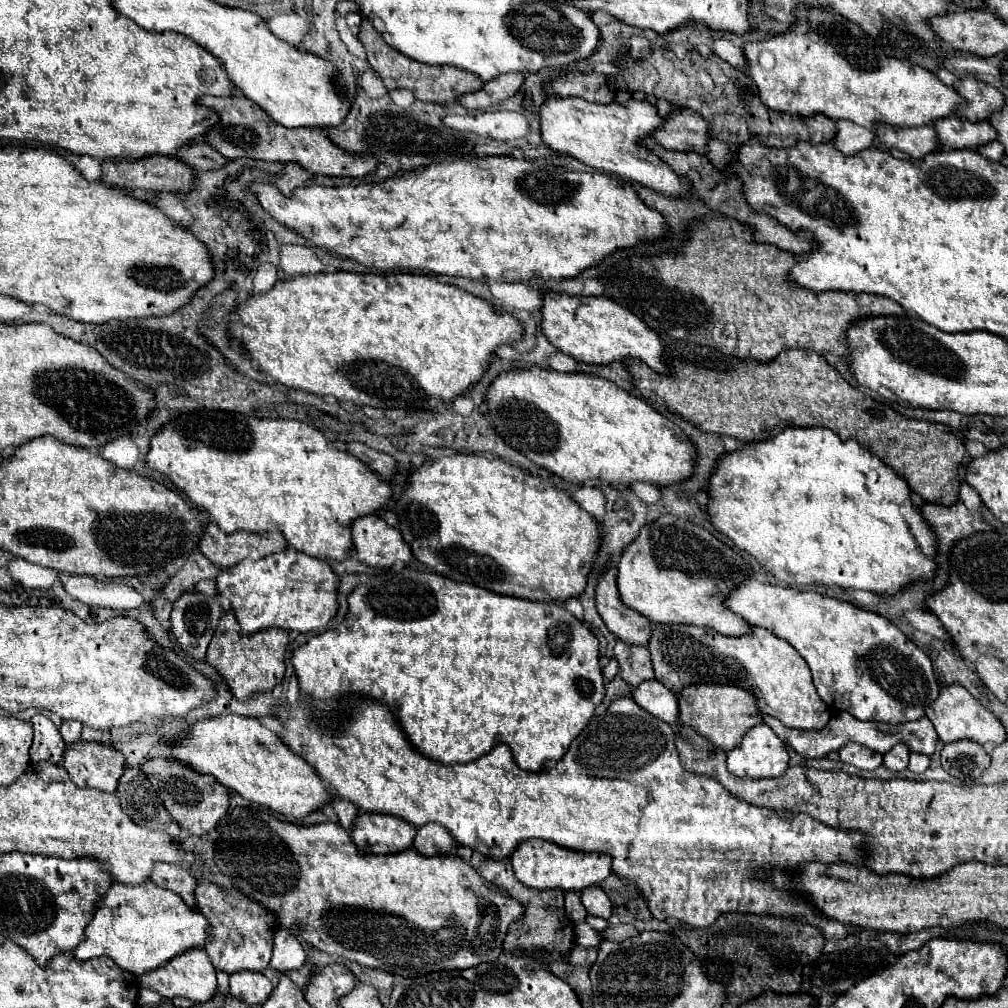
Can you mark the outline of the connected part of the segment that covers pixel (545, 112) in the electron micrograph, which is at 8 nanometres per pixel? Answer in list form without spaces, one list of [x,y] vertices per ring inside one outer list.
[[[550,96],[540,108],[540,136],[542,144],[558,156],[570,156],[578,162],[602,170],[606,174],[616,174],[628,178],[646,188],[668,196],[688,194],[688,180],[678,178],[658,156],[650,154],[646,148],[638,148],[636,140],[652,134],[662,118],[656,106],[648,100],[630,100],[626,104],[594,104],[584,98],[556,98]]]

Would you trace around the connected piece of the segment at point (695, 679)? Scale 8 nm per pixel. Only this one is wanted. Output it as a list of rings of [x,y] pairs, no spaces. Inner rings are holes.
[[[654,624],[652,636],[648,642],[648,650],[652,656],[656,680],[662,682],[666,688],[670,688],[676,694],[682,692],[690,684],[698,686],[698,684],[732,684],[734,682],[734,686],[746,688],[752,694],[756,694],[758,702],[764,704],[764,712],[768,716],[778,718],[784,726],[800,728],[800,730],[822,730],[830,720],[830,710],[820,700],[820,696],[816,694],[816,688],[812,684],[810,668],[800,658],[800,654],[790,648],[790,644],[786,640],[778,638],[770,630],[752,626],[748,634],[740,636],[740,638],[732,638],[732,636],[722,636],[710,628],[700,628],[700,626]]]

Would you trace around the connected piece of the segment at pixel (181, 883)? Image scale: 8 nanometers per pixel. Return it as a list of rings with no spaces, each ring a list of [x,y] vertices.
[[[158,862],[158,864],[154,864],[150,882],[154,882],[156,886],[162,886],[166,890],[172,890],[174,894],[182,896],[182,900],[188,906],[194,906],[194,888],[196,888],[198,880],[194,878],[194,874],[188,868]]]

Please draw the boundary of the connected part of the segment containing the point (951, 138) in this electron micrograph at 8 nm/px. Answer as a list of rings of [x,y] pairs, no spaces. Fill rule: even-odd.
[[[950,114],[950,118],[934,122],[934,130],[938,144],[946,150],[976,148],[996,138],[996,130],[988,122],[970,122],[958,114]]]

